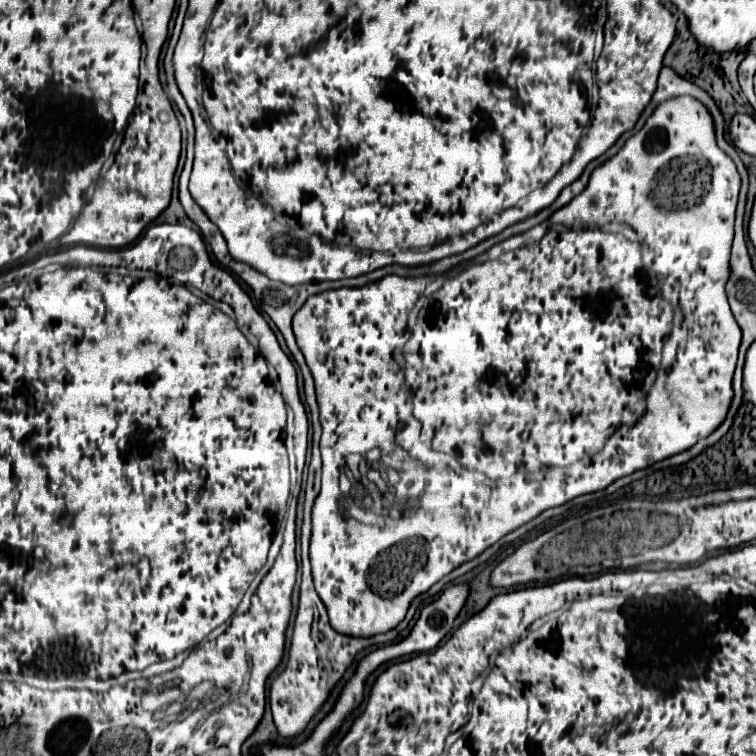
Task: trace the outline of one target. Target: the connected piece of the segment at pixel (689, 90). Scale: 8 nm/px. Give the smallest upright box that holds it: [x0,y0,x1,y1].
[639,68,721,128]

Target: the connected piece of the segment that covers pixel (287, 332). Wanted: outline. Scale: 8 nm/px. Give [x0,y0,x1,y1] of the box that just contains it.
[217,260,379,354]

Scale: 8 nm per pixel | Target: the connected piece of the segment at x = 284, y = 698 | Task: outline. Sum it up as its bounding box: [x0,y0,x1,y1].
[269,552,421,738]

